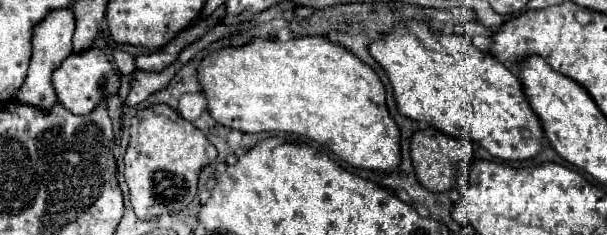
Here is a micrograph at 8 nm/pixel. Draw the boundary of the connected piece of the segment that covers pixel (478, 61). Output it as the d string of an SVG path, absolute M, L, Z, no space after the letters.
M411 20L401 28L395 26L395 32L387 34L377 44L371 44L369 52L387 72L393 92L395 92L399 112L403 116L413 118L413 120L425 120L437 130L445 132L447 136L475 140L491 156L501 158L501 160L523 162L541 152L543 148L541 120L529 106L521 80L509 68L505 68L499 60L495 60L491 54L477 50L467 38L459 34L451 34L451 36L437 34L429 30L425 22Z

